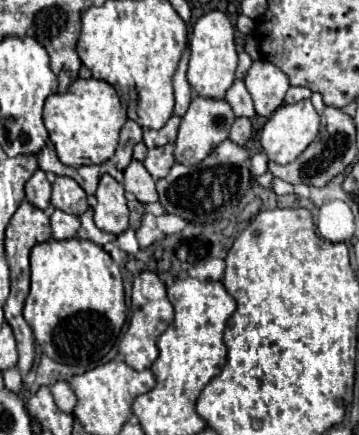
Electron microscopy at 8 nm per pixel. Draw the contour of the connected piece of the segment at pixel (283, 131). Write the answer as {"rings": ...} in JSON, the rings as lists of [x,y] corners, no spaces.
{"rings":[[[300,100],[296,104],[284,104],[264,124],[262,136],[260,136],[260,144],[262,144],[262,148],[264,148],[264,152],[268,154],[270,160],[274,160],[278,164],[290,164],[316,138],[318,128],[320,128],[320,116],[316,114],[316,110],[314,110],[310,100]]]}

